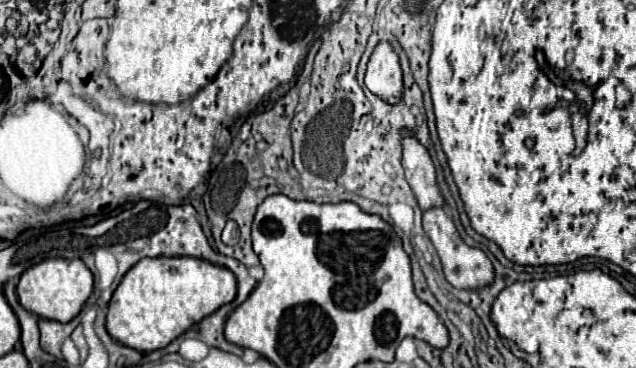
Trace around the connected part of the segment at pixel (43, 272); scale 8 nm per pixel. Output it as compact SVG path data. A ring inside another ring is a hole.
M45 259L39 265L29 267L17 285L17 295L21 305L35 313L41 319L51 319L59 323L69 323L73 317L79 315L81 307L93 293L93 275L85 267L81 259Z

